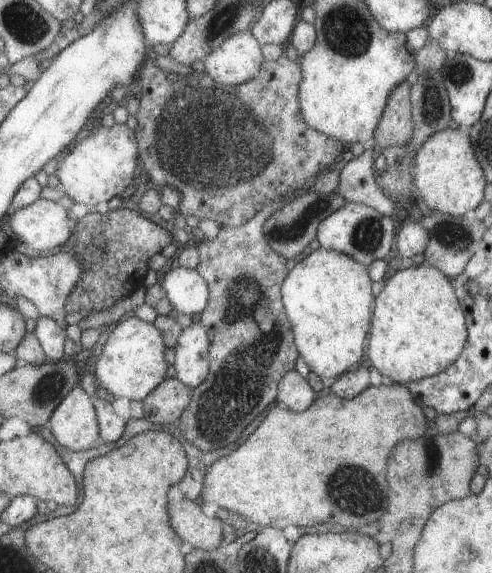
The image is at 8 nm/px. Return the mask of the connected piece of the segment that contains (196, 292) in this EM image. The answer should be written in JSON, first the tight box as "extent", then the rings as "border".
{"extent":[162,265,210,315],"border":[[[173,265],[162,285],[177,312],[200,315],[210,303],[210,284],[197,269]]]}

